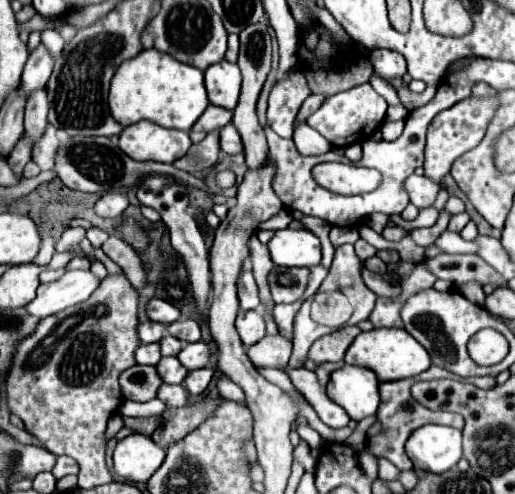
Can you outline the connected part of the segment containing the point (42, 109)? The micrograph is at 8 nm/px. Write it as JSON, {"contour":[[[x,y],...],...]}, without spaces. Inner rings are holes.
{"contour":[[[40,88],[38,92],[30,94],[30,100],[26,102],[26,116],[24,116],[24,128],[32,144],[36,144],[38,136],[42,136],[48,120],[48,100],[46,100],[46,90]]]}

